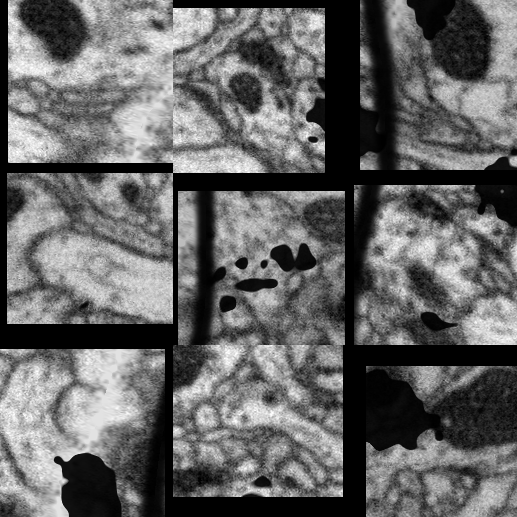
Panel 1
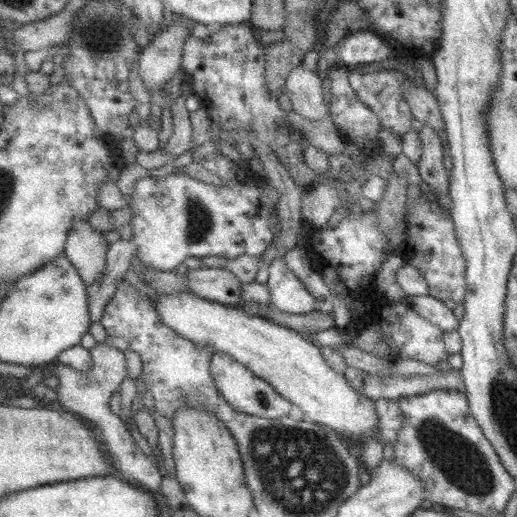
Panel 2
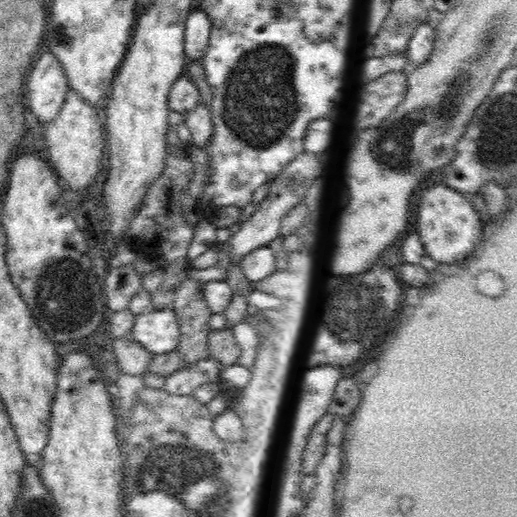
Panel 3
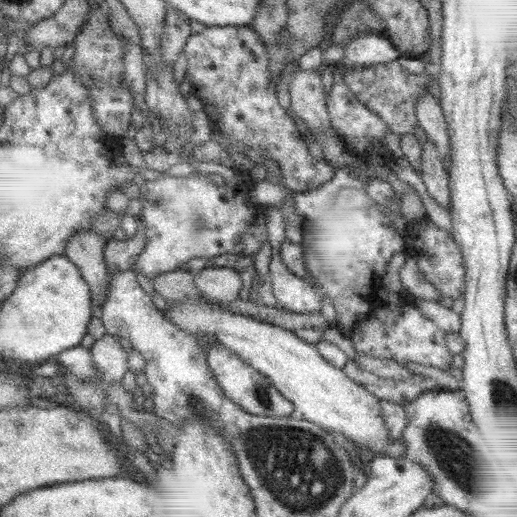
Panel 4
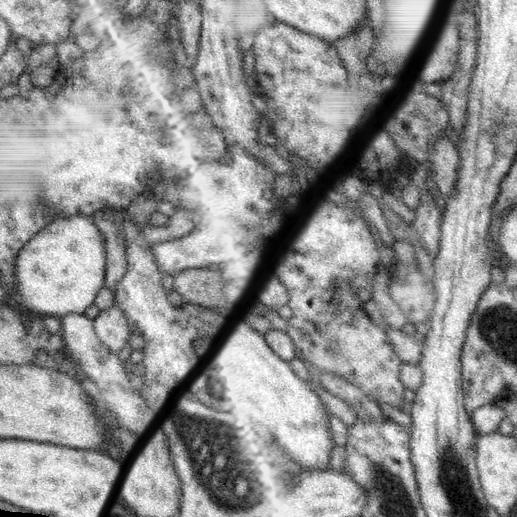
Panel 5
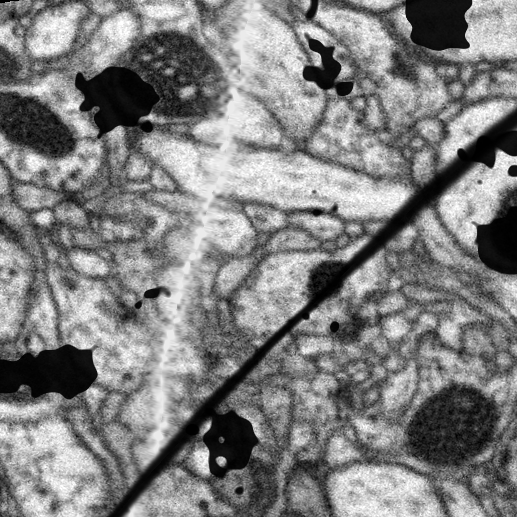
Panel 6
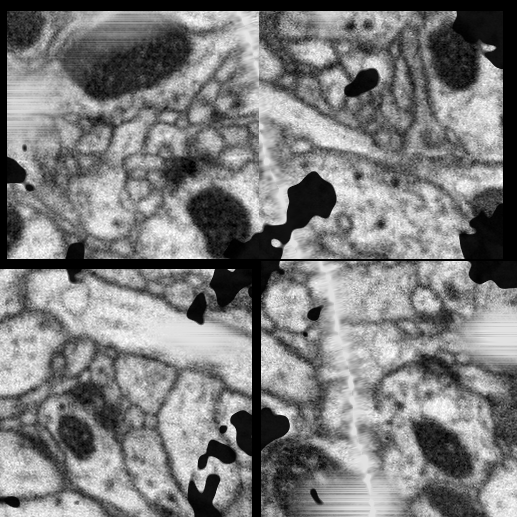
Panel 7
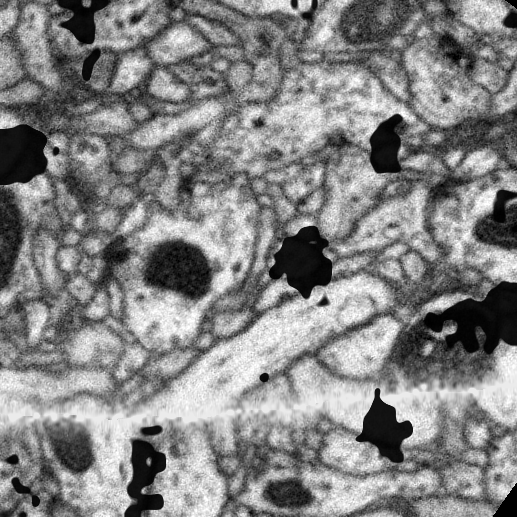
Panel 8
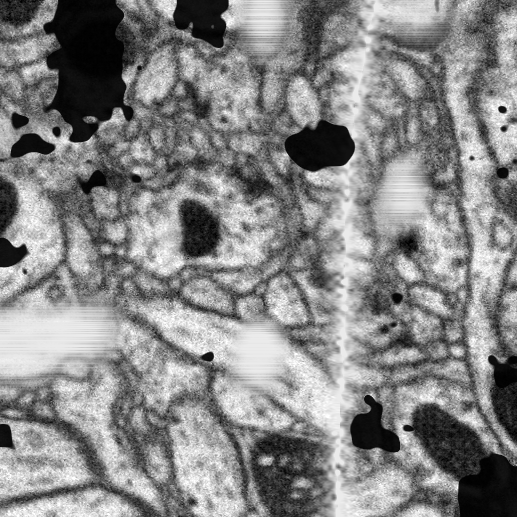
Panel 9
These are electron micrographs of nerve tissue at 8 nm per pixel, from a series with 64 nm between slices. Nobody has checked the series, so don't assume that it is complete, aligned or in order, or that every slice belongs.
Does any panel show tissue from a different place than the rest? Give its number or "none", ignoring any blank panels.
3

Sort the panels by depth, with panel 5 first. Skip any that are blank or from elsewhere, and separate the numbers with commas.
5, 4, 2, 9, 6, 8, 7, 1

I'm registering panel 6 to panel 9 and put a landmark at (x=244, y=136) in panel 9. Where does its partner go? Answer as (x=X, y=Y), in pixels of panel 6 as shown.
(x=295, y=368)

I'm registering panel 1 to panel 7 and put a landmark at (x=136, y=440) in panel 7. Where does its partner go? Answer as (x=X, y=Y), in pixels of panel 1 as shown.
(x=305, y=92)

